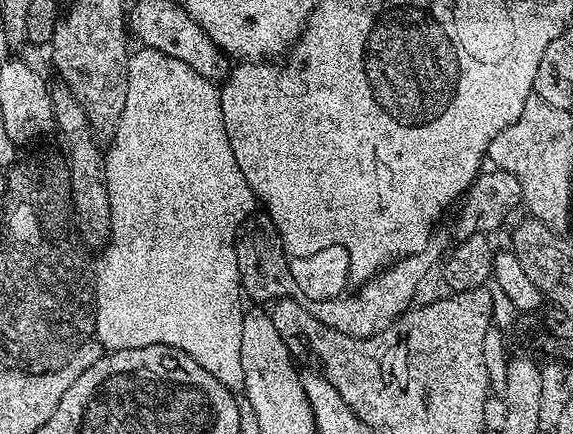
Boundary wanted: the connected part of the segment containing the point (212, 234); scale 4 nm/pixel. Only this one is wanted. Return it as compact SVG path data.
M141 47L141 48L138 48L138 50L139 50L139 51L138 51L138 53L137 53L137 50L136 50L136 52L134 52L134 53L133 53L133 54L132 54L132 56L130 56L130 59L129 59L129 97L128 97L128 98L127 98L127 100L125 100L125 102L124 102L124 103L123 103L123 115L122 115L122 116L121 116L121 118L119 118L119 119L118 119L118 120L117 120L117 124L116 124L116 126L115 126L115 128L114 128L114 130L113 130L113 132L112 132L112 134L111 134L111 140L113 140L113 146L111 146L111 147L110 147L110 149L109 149L109 153L108 153L108 149L107 149L107 152L106 152L106 153L105 153L105 154L104 154L104 157L103 157L103 160L104 160L104 162L105 162L105 187L106 187L106 189L107 189L107 195L108 195L108 196L109 196L109 207L110 207L110 210L111 210L111 232L110 232L110 235L109 235L109 240L108 240L108 242L107 242L107 244L106 244L106 245L105 245L105 246L104 246L104 248L102 248L102 249L101 249L101 250L100 250L100 253L101 253L101 252L102 252L102 253L101 253L101 258L99 258L99 259L98 259L98 261L97 261L97 258L96 258L96 261L95 261L95 318L96 318L96 336L97 336L97 339L98 339L98 340L99 340L99 342L100 342L100 343L101 343L101 345L102 345L102 346L105 346L105 347L132 347L132 346L134 346L134 345L175 345L175 346L177 346L177 352L179 352L179 353L186 353L186 354L187 354L187 355L191 355L191 359L192 359L192 360L193 360L193 361L194 361L194 362L195 362L195 363L199 363L199 367L200 367L200 368L201 368L201 369L208 369L208 371L209 371L209 376L210 376L210 377L217 377L217 378L218 378L218 379L219 379L219 383L223 383L223 384L224 384L224 385L225 385L225 384L227 384L227 383L228 383L228 382L229 382L229 381L237 381L237 365L243 365L243 363L237 363L237 360L238 360L238 359L239 359L239 335L238 335L238 334L237 334L237 325L238 325L238 323L240 323L240 321L241 321L241 315L242 315L242 312L243 312L243 309L242 309L242 306L240 306L240 307L239 307L239 306L237 306L237 304L239 304L239 303L240 303L240 301L241 301L241 297L242 297L242 298L243 298L243 290L242 290L242 288L241 288L241 276L240 276L240 275L239 275L239 274L237 274L237 273L236 273L236 272L235 272L235 258L234 258L234 256L233 256L233 242L234 242L234 240L235 240L235 234L236 234L236 231L237 231L237 228L238 228L238 226L240 226L240 225L241 225L241 222L242 222L242 220L243 220L243 219L244 219L244 218L246 218L246 217L248 217L248 216L249 216L249 214L250 214L250 212L251 212L251 206L249 206L249 201L250 201L250 202L251 202L251 194L250 194L250 191L249 191L249 184L248 184L248 183L247 183L247 179L243 179L243 178L242 178L242 177L241 177L241 172L240 172L240 171L239 171L239 163L235 163L235 162L234 162L234 161L233 161L233 152L232 152L232 151L231 151L231 143L230 143L230 142L229 142L229 140L227 140L227 139L226 139L226 137L225 137L225 128L224 128L224 127L223 127L223 111L222 111L222 110L221 110L221 106L220 106L220 104L219 104L219 89L218 89L218 86L217 86L217 85L216 85L216 84L214 84L214 82L212 82L212 81L208 81L208 80L207 80L207 78L206 78L206 77L204 77L204 76L203 76L203 75L199 75L199 71L195 71L195 70L194 70L194 69L192 69L192 68L191 68L191 66L189 66L189 65L188 65L188 64L187 64L187 63L183 63L183 62L182 62L182 61L180 61L180 60L179 60L179 59L175 59L175 58L174 58L174 57L168 57L168 56L167 56L167 55L163 55L163 54L162 54L162 53L160 53L160 52L159 52L159 51L155 51L155 50L154 50L154 49L146 49L146 48L144 48L144 47Z

